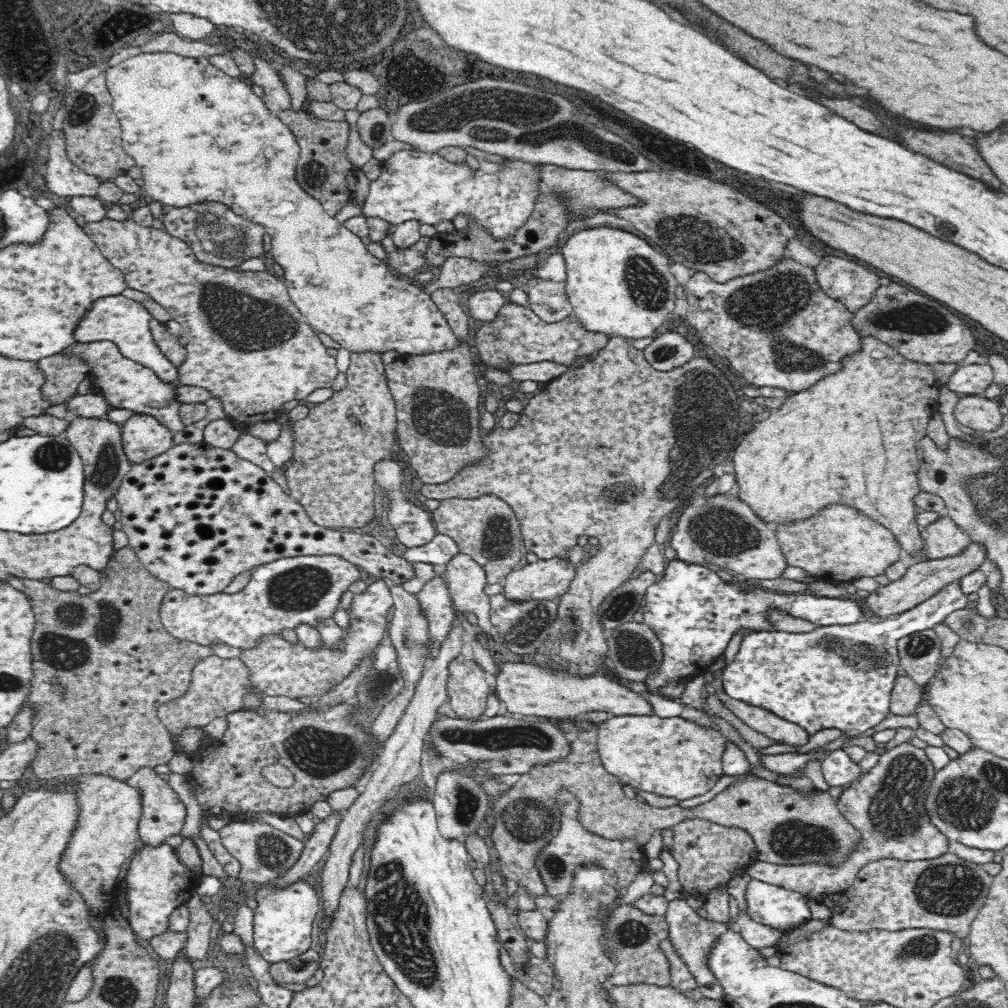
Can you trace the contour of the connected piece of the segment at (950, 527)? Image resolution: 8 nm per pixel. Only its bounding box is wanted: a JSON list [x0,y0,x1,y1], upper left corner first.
[921,512,971,560]

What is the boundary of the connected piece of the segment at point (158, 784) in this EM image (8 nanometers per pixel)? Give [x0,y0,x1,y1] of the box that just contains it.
[125,768,185,846]

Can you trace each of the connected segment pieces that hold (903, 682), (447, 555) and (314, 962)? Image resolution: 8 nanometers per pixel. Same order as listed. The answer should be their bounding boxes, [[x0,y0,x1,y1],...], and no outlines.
[[889,673,926,716],[393,534,459,565],[268,950,320,982]]

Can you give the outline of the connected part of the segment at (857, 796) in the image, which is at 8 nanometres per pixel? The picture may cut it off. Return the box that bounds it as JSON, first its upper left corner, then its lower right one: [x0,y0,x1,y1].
[749,742,950,905]

